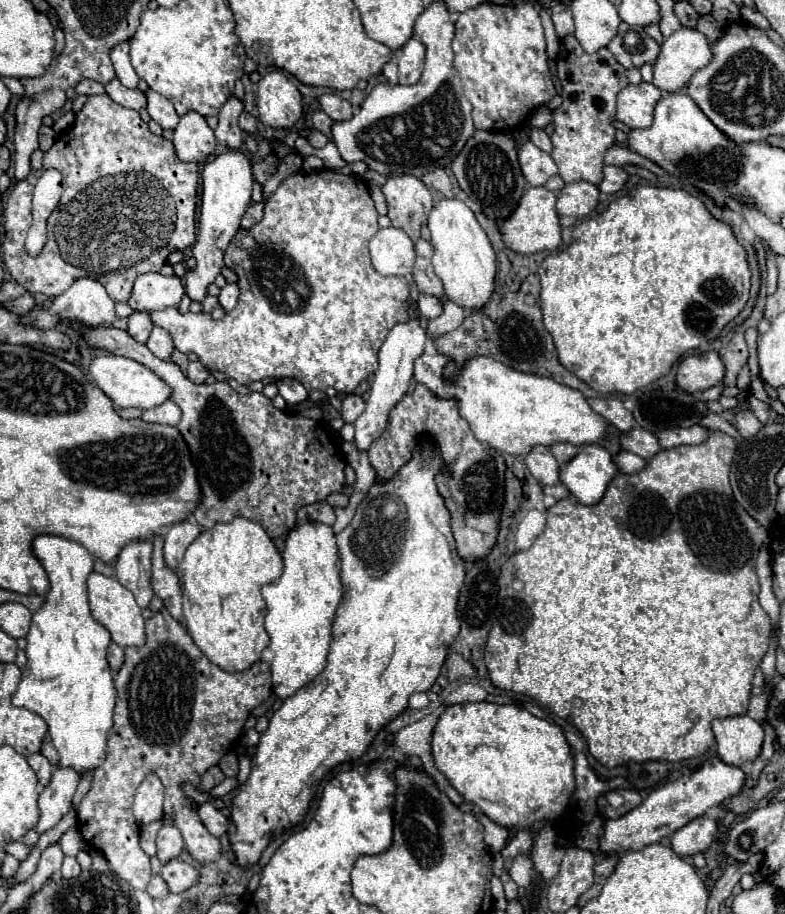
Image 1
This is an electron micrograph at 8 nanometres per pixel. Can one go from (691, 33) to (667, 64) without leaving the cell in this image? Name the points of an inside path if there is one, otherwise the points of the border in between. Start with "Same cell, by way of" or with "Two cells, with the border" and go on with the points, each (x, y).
Same cell, by way of (684, 51)

